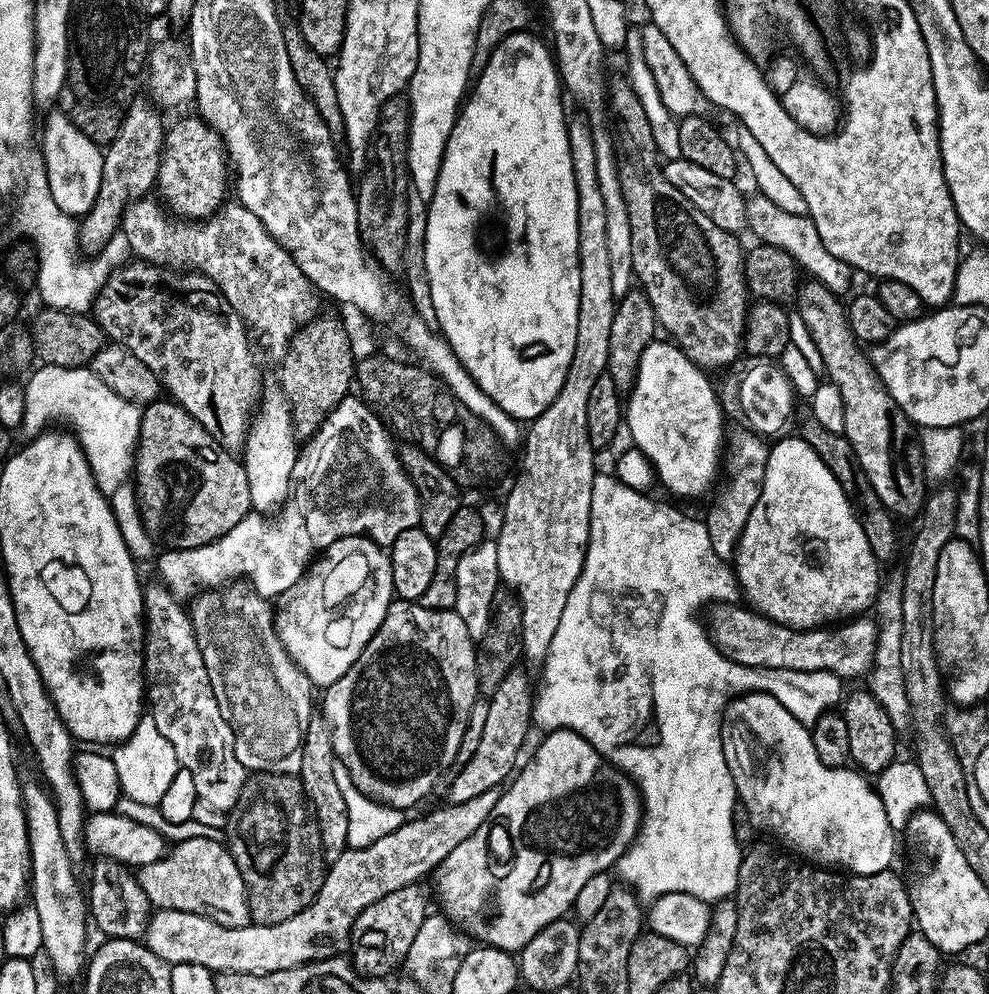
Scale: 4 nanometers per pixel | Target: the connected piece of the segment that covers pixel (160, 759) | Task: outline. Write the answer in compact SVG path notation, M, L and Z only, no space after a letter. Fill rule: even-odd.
M150 714L140 717L134 732L115 745L110 755L114 762L114 770L118 770L121 793L146 806L158 806L162 802L162 794L166 794L170 782L174 782L174 774L181 767L176 761L174 746L166 742L166 737L162 735L162 730L158 730Z

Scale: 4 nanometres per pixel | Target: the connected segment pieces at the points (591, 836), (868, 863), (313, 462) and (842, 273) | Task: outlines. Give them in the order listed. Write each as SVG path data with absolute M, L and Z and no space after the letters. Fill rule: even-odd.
M560 728L556 732L547 733L543 738L545 740L537 746L532 761L524 769L521 767L515 773L511 783L500 792L490 819L482 822L482 826L478 826L478 830L474 830L474 834L470 834L470 838L466 838L466 842L462 842L462 846L454 846L454 850L450 850L450 854L440 863L440 867L434 873L436 896L440 899L441 906L444 907L441 908L443 915L463 929L473 941L513 954L519 953L520 949L526 946L526 942L530 942L530 938L534 938L534 934L538 934L538 930L542 930L550 922L569 915L570 909L578 898L578 890L582 890L582 886L586 886L587 880L594 878L594 874L608 872L615 865L616 861L620 859L620 855L635 840L636 833L640 831L642 819L642 801L636 781L621 772L619 768L614 767L605 756L598 754L598 750L594 750L594 746L590 746L590 742L586 742L586 738L582 738L569 728ZM487 880L492 880L492 892L488 889Z
M746 692L742 696L735 696L724 707L722 746L730 774L736 783L739 803L743 811L745 808L752 812L754 827L777 836L781 845L789 844L784 845L789 849L797 848L792 849L797 853L805 852L809 861L827 862L833 869L853 876L878 874L893 867L898 836L887 822L875 787L869 781L867 784L864 781L867 779L851 767L831 768L822 763L814 750L811 731L804 728L802 722L798 722L798 718L794 718L794 714L790 714L782 702L778 702L778 698L768 692Z
M349 394L337 402L336 408L320 423L320 428L305 443L308 445L305 448L303 445L299 449L294 462L292 487L288 498L275 515L269 518L252 510L221 540L214 540L197 548L164 550L156 568L160 571L159 579L176 597L192 598L201 590L219 588L244 577L258 590L260 596L276 598L290 591L294 582L298 582L298 578L304 576L304 569L312 563L314 557L334 542L347 536L366 534L374 543L390 546L396 541L398 534L402 534L402 530L410 530L419 525L420 494L416 491L416 483L408 477L408 471L400 461L397 445L395 443L392 445L393 437L389 429L363 399L355 400L354 396Z
M749 195L746 200L746 207L748 210L747 227L750 232L752 228L753 234L757 236L755 238L757 241L770 246L778 246L789 252L803 271L805 268L813 279L827 285L830 291L837 294L853 291L851 288L854 269L849 264L843 264L838 258L834 258L834 254L830 254L830 250L826 250L826 242L822 242L822 238L818 238L818 230L808 216L787 213L776 205L776 200L773 197L768 196Z

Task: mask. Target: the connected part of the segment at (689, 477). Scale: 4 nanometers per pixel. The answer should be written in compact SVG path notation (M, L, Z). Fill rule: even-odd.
M657 338L648 343L646 350L642 352L642 358L638 362L638 370L636 371L636 381L632 384L631 389L626 396L626 407L622 412L622 420L626 425L626 432L628 428L629 434L632 435L631 443L639 448L652 464L652 469L655 472L655 479L659 481L660 484L661 482L664 483L665 490L673 492L676 496L706 495L712 487L714 487L713 489L717 487L716 475L718 475L719 472L721 475L722 472L722 453L726 448L726 423L724 424L724 412L720 409L720 400L716 397L716 392L712 389L712 384L708 381L708 376L709 373L705 371L705 369L697 366L679 344L668 338Z

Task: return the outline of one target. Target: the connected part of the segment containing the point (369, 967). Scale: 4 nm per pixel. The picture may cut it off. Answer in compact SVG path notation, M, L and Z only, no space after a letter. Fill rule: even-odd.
M419 883L402 886L402 890L394 890L386 894L386 898L378 898L358 918L352 927L350 937L350 960L361 973L373 978L384 978L396 963L403 961L410 950L410 942L414 942L414 934L418 934L418 926L430 914L428 896L420 889Z

